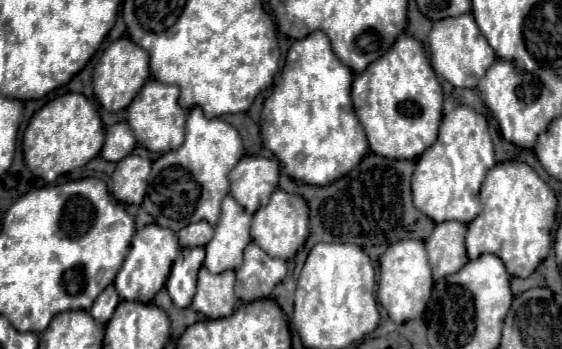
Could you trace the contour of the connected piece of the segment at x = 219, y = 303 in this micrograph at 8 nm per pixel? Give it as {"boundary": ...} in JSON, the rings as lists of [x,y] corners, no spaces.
{"boundary":[[[200,268],[192,310],[206,318],[224,318],[234,312],[234,302],[234,272],[210,274],[206,268]]]}

